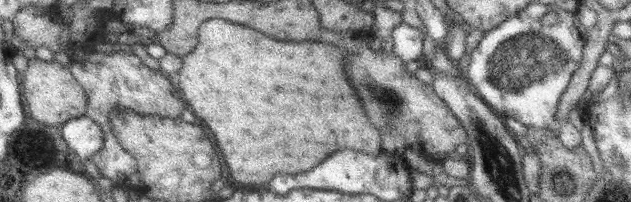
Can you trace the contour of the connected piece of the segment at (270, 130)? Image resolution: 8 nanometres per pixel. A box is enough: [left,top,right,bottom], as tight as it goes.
[178,19,382,186]

